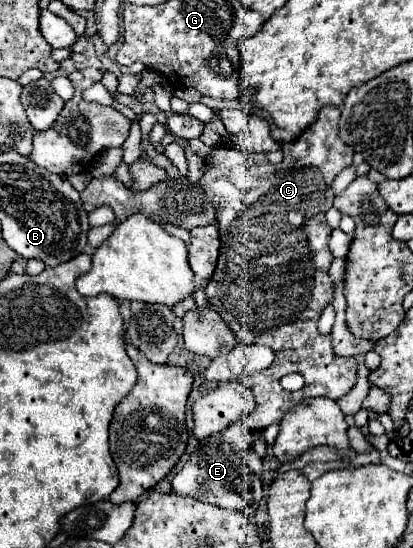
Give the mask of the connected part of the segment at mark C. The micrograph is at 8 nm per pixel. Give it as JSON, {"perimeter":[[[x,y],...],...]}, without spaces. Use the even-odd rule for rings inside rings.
{"perimeter":[[[322,108],[318,113],[318,120],[298,140],[280,144],[284,150],[284,160],[280,164],[270,164],[266,154],[244,154],[236,148],[216,146],[212,156],[206,160],[208,170],[200,180],[200,188],[216,208],[216,222],[222,242],[218,266],[204,288],[206,300],[236,334],[236,342],[266,344],[276,352],[276,358],[268,370],[256,372],[246,379],[244,376],[238,378],[256,396],[256,410],[246,418],[250,432],[260,432],[270,424],[280,422],[292,406],[300,404],[306,398],[322,396],[338,400],[356,384],[356,358],[336,356],[332,348],[332,336],[322,336],[318,332],[318,318],[322,310],[332,302],[332,282],[328,276],[330,264],[334,260],[328,248],[332,228],[328,226],[324,216],[326,210],[332,208],[334,200],[332,182],[340,174],[340,170],[352,164],[354,154],[352,148],[348,148],[348,144],[344,144],[338,136],[338,120],[338,108]],[[292,372],[304,376],[306,384],[302,390],[288,392],[280,386],[280,380]]]}

